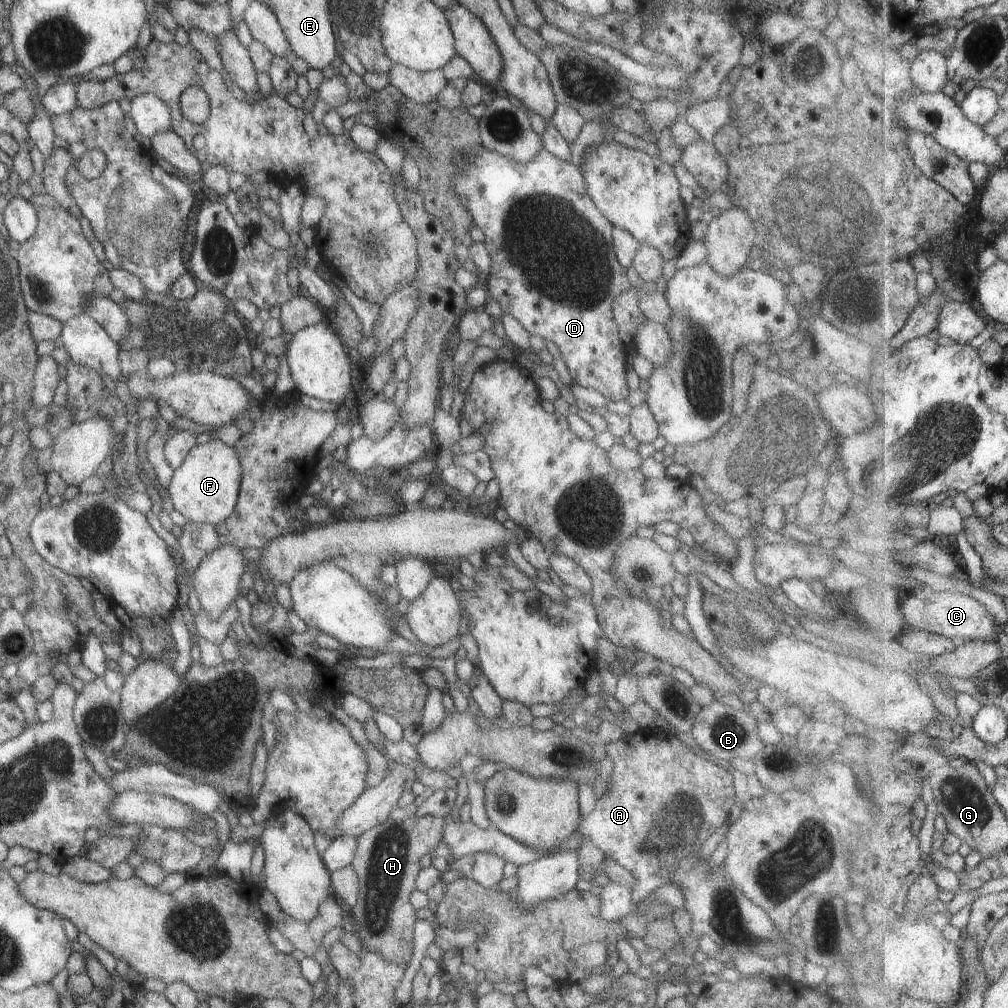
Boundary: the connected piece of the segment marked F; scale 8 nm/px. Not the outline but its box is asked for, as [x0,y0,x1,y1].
[165,437,241,526]

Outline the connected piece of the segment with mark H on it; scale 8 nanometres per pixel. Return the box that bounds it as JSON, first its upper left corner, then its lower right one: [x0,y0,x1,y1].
[348,817,443,966]

